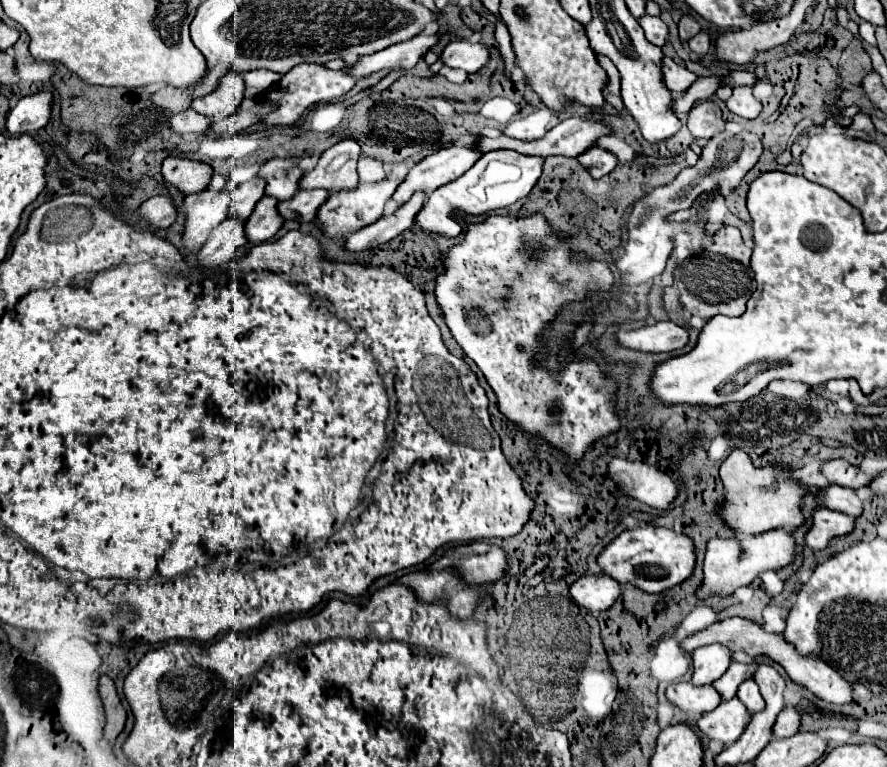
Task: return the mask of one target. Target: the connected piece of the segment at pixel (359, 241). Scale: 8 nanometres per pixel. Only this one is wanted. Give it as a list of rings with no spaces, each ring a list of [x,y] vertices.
[[[416,192],[406,204],[398,206],[392,214],[384,214],[382,218],[378,218],[378,222],[372,222],[370,226],[364,226],[362,230],[354,232],[346,240],[346,250],[352,250],[352,252],[368,250],[402,234],[414,224],[414,218],[424,206],[424,198],[426,198],[424,192]]]

